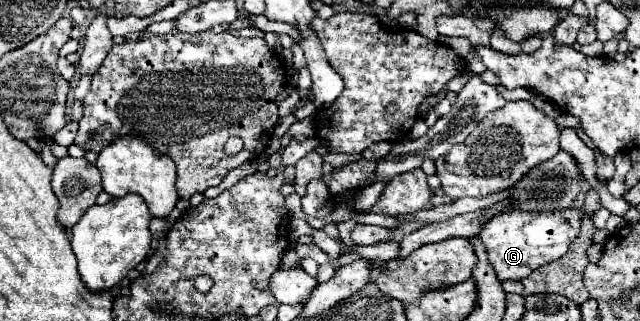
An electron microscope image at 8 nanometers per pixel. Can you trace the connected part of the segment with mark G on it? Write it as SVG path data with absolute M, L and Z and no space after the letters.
M575 208L553 210L553 212L533 212L533 214L513 210L491 218L477 234L477 238L487 248L489 264L493 266L501 282L521 280L529 276L535 268L563 256L569 244L573 242L573 238L577 238L579 224L581 224L581 212Z

